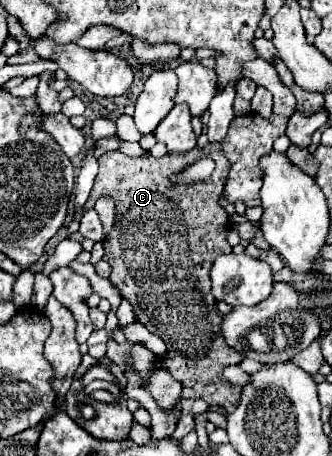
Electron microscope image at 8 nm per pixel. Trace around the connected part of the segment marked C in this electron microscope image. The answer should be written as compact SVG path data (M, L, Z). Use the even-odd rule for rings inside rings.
M209 143L205 149L191 149L187 153L167 153L161 159L155 159L151 155L133 159L133 157L123 155L121 151L111 151L99 157L99 173L95 177L95 185L85 203L85 209L91 209L95 201L103 195L111 195L115 199L115 205L117 205L115 227L111 235L105 239L103 259L113 267L111 283L119 289L121 297L131 303L135 319L141 325L145 325L151 333L159 335L165 341L167 353L159 355L161 367L165 367L171 373L171 377L183 385L181 399L203 399L209 405L219 403L227 411L233 411L239 405L241 387L231 385L223 377L223 369L227 365L239 365L243 361L243 355L231 349L221 335L223 317L217 311L215 297L211 295L211 279L209 279L213 261L223 253L231 253L231 245L227 243L229 215L217 203L225 187L229 169L231 169L231 163L221 151L219 143ZM201 157L209 157L215 161L215 169L209 177L205 177L199 183L193 183L193 191L181 191L179 187L171 187L171 189L167 187L167 179L171 175L179 175L185 167L189 167ZM153 239L163 239L163 257L155 249Z

